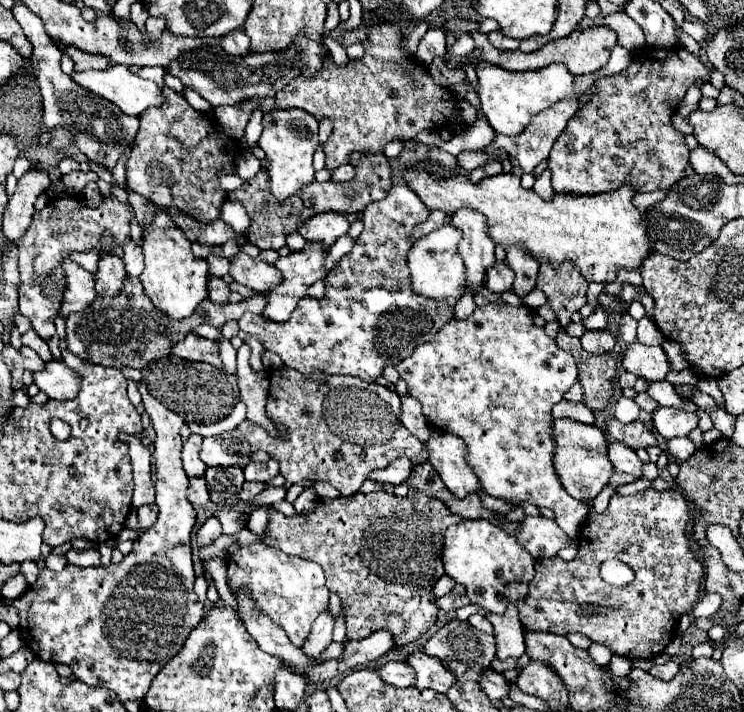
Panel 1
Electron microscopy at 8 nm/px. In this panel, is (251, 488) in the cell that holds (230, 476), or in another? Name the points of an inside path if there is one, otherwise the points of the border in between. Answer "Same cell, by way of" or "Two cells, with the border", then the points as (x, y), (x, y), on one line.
Two cells, with the border (242, 504), (240, 499), (240, 493), (242, 492), (242, 487), (244, 486), (244, 483), (246, 481)

